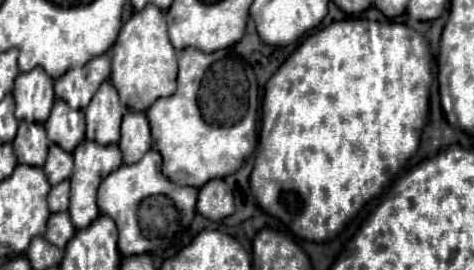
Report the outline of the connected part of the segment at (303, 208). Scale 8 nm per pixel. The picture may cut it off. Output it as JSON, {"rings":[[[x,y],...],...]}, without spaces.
{"rings":[[[342,19],[342,21],[332,21],[328,27],[322,27],[320,31],[312,33],[310,37],[306,37],[300,43],[300,47],[280,65],[280,69],[270,77],[270,81],[264,87],[264,99],[262,99],[262,119],[264,119],[264,122],[262,122],[261,131],[259,131],[258,135],[258,146],[260,147],[256,147],[258,151],[256,151],[254,171],[250,175],[250,187],[252,187],[252,193],[254,193],[256,201],[258,201],[258,205],[264,211],[268,211],[270,215],[278,217],[300,239],[320,243],[320,241],[326,241],[326,239],[334,237],[344,227],[344,223],[348,219],[352,219],[372,197],[376,197],[384,189],[382,185],[386,185],[390,179],[394,179],[398,175],[400,165],[404,161],[408,161],[414,155],[414,151],[418,149],[420,135],[422,135],[422,129],[424,129],[426,119],[428,119],[429,90],[434,80],[432,63],[432,55],[429,46],[426,45],[426,41],[414,29],[406,27],[404,23],[396,23],[395,21],[380,22],[368,19]]]}

